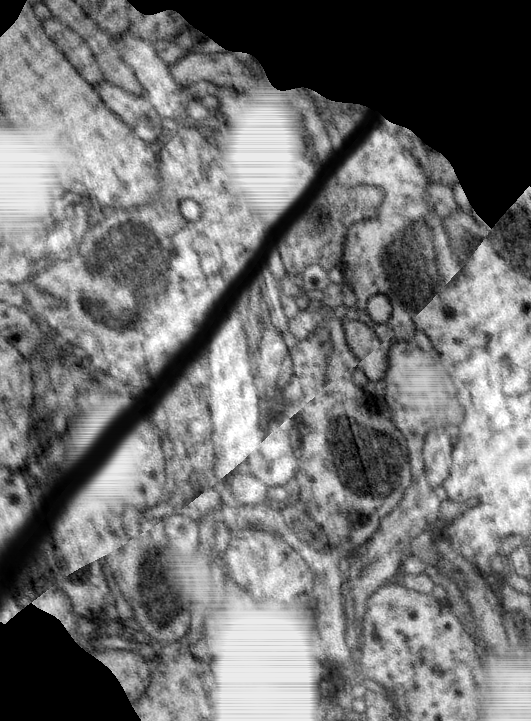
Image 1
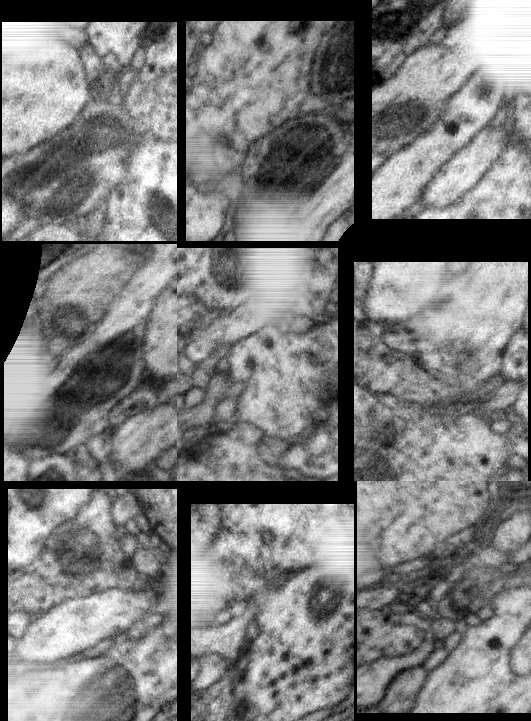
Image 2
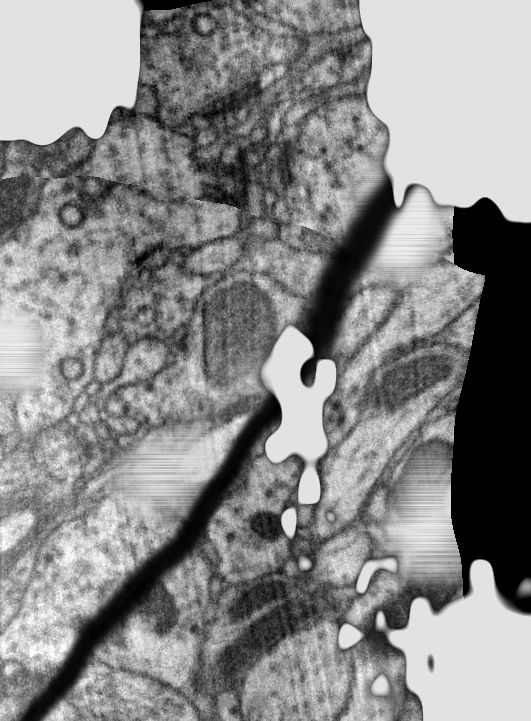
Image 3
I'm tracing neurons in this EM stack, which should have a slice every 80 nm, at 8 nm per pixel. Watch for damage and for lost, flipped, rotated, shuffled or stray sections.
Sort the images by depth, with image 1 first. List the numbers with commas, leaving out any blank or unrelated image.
1, 3, 2

